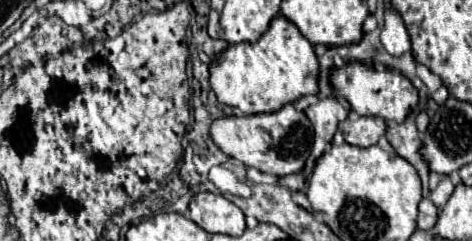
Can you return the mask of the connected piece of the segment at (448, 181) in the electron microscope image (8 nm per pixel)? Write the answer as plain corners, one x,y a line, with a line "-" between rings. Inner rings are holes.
445,175
445,177
441,179
441,183
435,187
435,191
431,193
433,203
437,203
437,207
443,209
443,205
445,205
447,199
451,197
453,189
455,189
455,185
453,185
453,177
451,177
451,175

